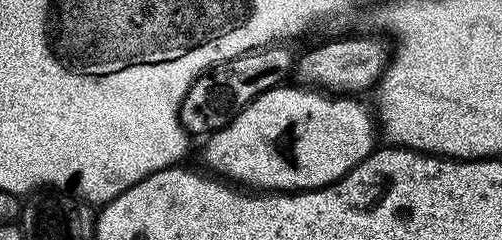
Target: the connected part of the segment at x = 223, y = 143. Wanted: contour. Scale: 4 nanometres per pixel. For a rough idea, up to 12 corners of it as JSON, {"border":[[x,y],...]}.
{"border":[[280,83],[202,142],[208,170],[306,193],[373,152],[358,96]]}

